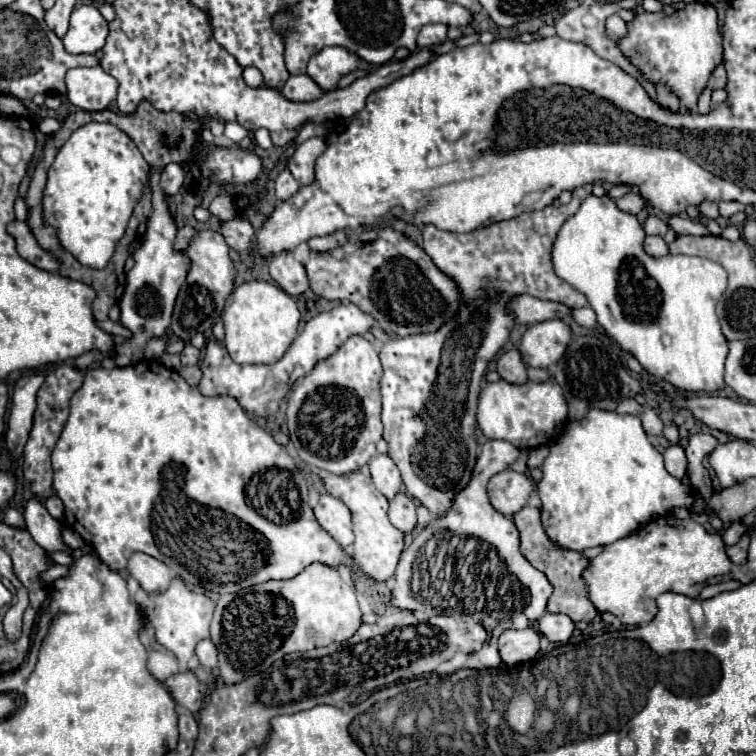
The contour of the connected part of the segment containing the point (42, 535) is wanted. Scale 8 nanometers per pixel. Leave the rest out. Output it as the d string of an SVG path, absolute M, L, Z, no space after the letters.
M32 497L24 507L26 529L32 539L46 551L68 551L60 537L60 523L48 513L44 503L38 497Z

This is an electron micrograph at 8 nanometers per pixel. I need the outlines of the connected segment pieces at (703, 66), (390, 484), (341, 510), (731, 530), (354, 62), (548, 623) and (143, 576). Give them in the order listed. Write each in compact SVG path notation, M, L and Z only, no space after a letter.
M692 1L686 3L684 7L682 5L684 3L672 3L662 13L646 13L646 11L638 13L636 19L628 23L628 35L626 39L622 39L622 43L618 43L618 47L636 67L640 67L646 79L650 79L652 83L662 81L668 89L672 89L682 99L684 107L692 109L698 101L698 93L706 87L710 73L722 61L722 35L718 27L716 9L710 3Z
M388 453L374 455L368 461L368 467L370 467L376 489L382 495L386 495L386 499L392 499L400 491L400 485L402 485L402 477L400 477L400 471L398 471L394 459Z
M324 493L320 495L318 505L314 507L314 515L318 523L342 545L350 547L354 541L352 533L352 521L350 521L350 509L336 497Z
M738 521L738 523L730 525L730 527L724 531L724 535L722 535L722 541L724 541L724 545L726 545L726 547L730 547L730 545L738 543L738 539L740 539L744 533L746 533L746 525Z
M324 47L308 61L308 75L324 89L330 91L338 85L338 79L358 69L360 59L346 47Z
M547 612L537 623L540 633L552 643L567 644L574 631L574 621L565 614Z
M134 553L130 559L128 559L128 573L142 585L144 591L148 593L160 593L160 591L166 591L166 587L170 585L172 581L172 575L170 575L170 569L146 555L146 553Z

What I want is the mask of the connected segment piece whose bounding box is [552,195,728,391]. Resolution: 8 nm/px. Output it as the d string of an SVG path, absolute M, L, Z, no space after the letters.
M588 195L580 209L564 221L552 245L552 263L560 279L586 295L604 331L624 351L634 355L650 375L686 391L716 391L724 387L722 375L728 339L716 317L716 303L728 287L722 265L688 255L648 255L644 251L644 227L638 223L636 215L618 209L608 195Z

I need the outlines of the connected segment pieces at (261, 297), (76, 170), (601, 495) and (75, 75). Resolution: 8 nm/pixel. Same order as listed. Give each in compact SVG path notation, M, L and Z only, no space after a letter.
M246 281L238 285L230 295L222 321L226 329L224 345L236 363L270 365L276 363L292 345L298 333L300 311L296 307L296 301L278 285L268 281Z
M88 123L74 131L48 169L44 221L56 227L62 245L88 267L104 267L140 201L146 161L134 141L110 123Z
M590 409L586 417L568 421L560 437L550 445L550 455L542 465L542 481L538 495L542 499L542 527L556 547L584 551L598 545L610 545L646 525L654 517L670 513L674 507L692 507L692 489L664 467L662 455L648 441L642 421L636 415L620 415L616 411Z
M100 65L70 69L66 73L66 85L70 103L84 111L106 109L118 91L118 81Z

